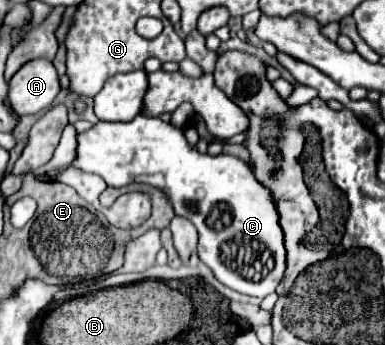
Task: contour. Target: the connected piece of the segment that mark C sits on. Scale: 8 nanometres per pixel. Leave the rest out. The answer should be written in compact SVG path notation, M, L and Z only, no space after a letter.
M137 116L131 122L97 122L91 130L77 136L77 160L73 162L75 168L85 172L99 174L109 186L123 188L129 184L149 184L161 190L177 216L191 220L199 232L197 254L201 262L205 262L215 278L233 288L235 292L265 298L273 294L277 284L285 272L285 246L283 246L283 232L279 226L279 214L271 200L271 194L265 186L261 186L251 168L237 156L231 154L201 154L195 146L191 146L181 128L175 128L161 118Z

